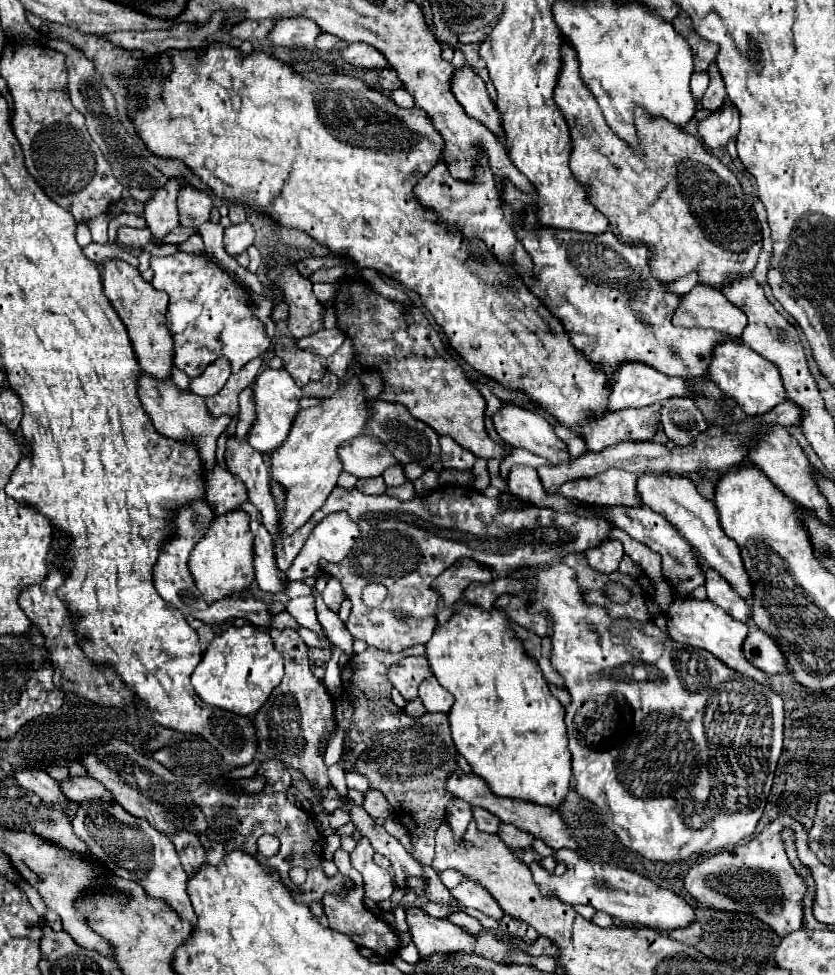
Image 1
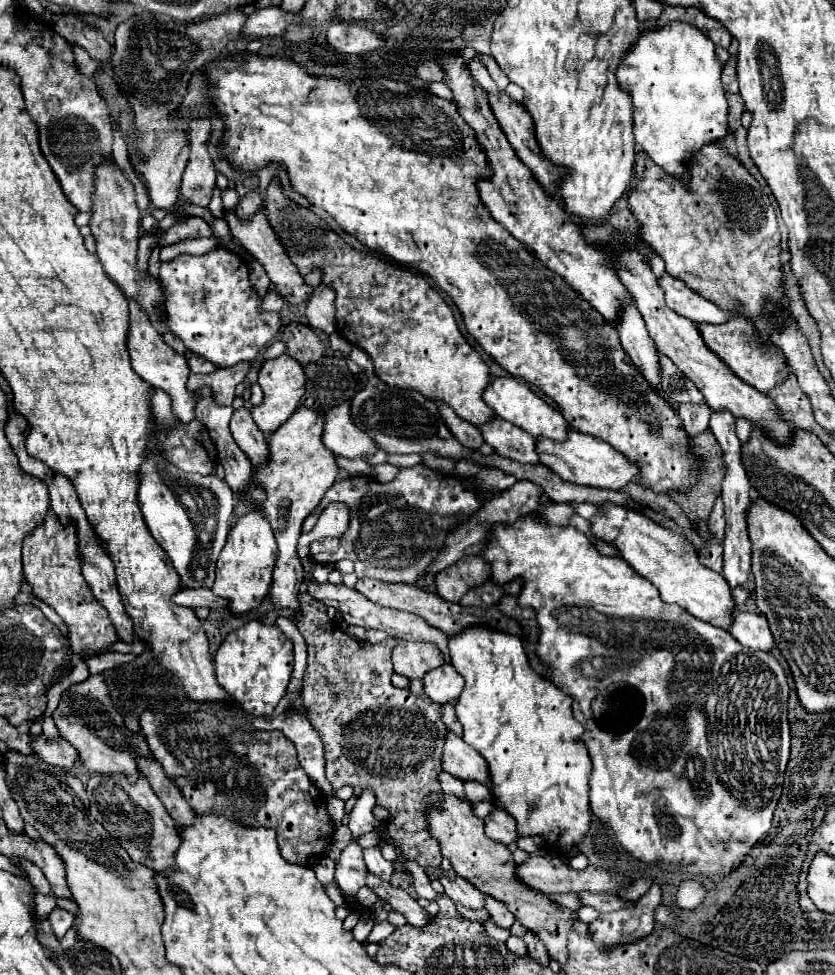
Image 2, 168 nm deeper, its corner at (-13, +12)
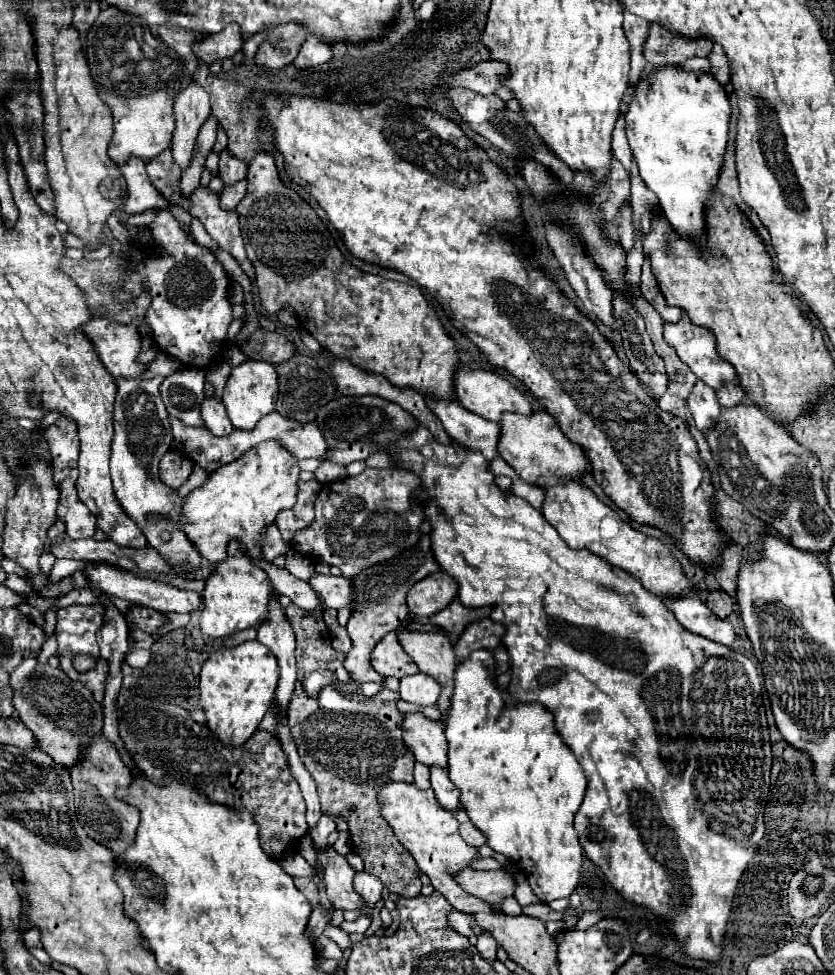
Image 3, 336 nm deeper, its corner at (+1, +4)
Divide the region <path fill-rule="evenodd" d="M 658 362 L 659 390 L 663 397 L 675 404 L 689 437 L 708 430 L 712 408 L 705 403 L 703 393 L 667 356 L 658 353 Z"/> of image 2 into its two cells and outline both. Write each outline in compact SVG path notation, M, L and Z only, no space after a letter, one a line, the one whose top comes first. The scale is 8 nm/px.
M658 353L659 362L659 390L663 397L666 397L672 404L682 403L699 404L704 402L703 393L691 382L689 377L684 376L683 372L676 368L671 359Z
M705 401L699 404L678 404L675 405L675 409L680 416L689 437L693 437L695 434L698 434L698 432L709 429L712 408L710 408Z

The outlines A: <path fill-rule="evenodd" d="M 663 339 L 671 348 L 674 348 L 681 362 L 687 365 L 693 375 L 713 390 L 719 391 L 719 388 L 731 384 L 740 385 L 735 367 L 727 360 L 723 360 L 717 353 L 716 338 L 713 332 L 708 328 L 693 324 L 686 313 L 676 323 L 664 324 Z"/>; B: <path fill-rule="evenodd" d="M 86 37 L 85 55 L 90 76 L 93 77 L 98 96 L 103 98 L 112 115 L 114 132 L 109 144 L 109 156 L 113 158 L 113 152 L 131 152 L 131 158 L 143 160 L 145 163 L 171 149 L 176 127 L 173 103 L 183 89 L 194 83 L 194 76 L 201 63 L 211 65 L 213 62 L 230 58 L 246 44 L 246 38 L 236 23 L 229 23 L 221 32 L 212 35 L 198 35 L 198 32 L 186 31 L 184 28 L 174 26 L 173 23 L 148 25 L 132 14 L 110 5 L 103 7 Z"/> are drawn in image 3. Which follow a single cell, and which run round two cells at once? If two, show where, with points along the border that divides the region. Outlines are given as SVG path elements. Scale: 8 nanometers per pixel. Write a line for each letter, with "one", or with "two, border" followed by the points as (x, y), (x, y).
A: one
B: two, border (202, 35), (199, 44), (194, 49), (200, 63)

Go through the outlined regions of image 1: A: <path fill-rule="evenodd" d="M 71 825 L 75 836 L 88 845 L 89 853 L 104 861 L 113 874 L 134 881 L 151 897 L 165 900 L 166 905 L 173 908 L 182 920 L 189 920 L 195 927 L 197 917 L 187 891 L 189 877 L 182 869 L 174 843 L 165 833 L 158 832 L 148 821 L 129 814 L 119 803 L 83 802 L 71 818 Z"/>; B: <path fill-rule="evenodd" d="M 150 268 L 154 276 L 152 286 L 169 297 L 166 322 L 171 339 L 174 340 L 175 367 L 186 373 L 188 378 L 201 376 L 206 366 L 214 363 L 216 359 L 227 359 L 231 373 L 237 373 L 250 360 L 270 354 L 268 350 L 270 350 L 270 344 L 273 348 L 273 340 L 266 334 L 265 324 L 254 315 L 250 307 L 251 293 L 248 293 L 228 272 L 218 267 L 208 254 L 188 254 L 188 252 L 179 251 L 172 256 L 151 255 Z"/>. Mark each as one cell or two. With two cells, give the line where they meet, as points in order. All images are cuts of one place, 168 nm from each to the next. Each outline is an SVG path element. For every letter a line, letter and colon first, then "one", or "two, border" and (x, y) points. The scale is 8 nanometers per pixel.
A: one
B: one

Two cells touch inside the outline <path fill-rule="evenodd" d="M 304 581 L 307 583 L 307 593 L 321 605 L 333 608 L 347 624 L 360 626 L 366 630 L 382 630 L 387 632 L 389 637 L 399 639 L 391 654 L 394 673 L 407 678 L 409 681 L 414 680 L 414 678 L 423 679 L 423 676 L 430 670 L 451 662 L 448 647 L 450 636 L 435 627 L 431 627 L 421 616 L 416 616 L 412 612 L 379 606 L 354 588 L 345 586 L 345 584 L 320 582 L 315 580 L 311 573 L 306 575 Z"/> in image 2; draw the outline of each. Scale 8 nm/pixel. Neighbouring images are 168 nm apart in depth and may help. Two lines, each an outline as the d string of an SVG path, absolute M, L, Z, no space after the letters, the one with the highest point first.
M311 573L306 575L304 581L307 583L307 593L321 605L333 608L347 624L360 626L366 630L382 630L387 632L389 637L397 637L397 639L405 641L429 642L434 644L439 651L442 651L445 663L451 662L448 647L450 636L435 627L431 627L421 616L416 616L412 612L379 606L365 598L354 588L345 586L345 584L331 584L328 581L320 582L315 580Z
M399 639L392 650L394 673L407 678L423 679L423 676L442 664L446 664L442 651L429 642L405 641Z

